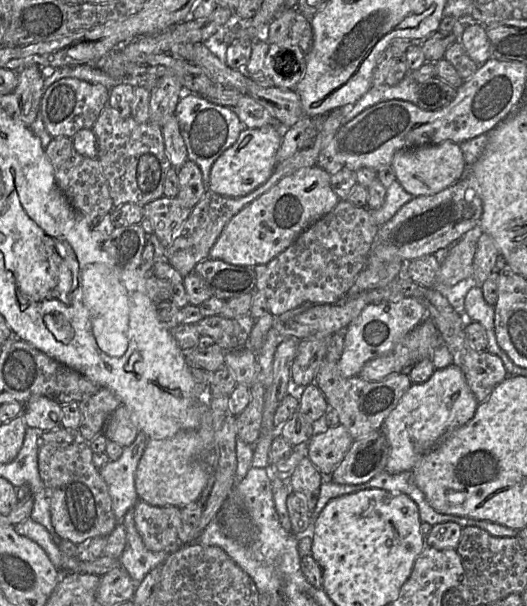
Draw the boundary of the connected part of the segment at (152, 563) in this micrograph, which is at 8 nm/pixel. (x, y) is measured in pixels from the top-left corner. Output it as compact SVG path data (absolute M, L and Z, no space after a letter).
M133 508L128 510L120 522L126 529L126 545L119 560L133 579L135 589L135 582L141 583L146 575L161 565L171 552L153 552L145 547L135 526Z

